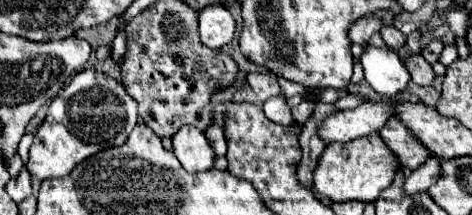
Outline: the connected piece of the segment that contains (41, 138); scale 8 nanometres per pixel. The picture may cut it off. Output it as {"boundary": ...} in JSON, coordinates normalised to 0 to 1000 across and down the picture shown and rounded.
{"boundary":[[[206,326],[163,335],[150,391],[108,474],[95,567],[64,684],[57,791],[83,837],[133,828],[180,735],[210,716],[210,698],[261,679],[290,567],[290,474],[269,437],[261,381]]]}

